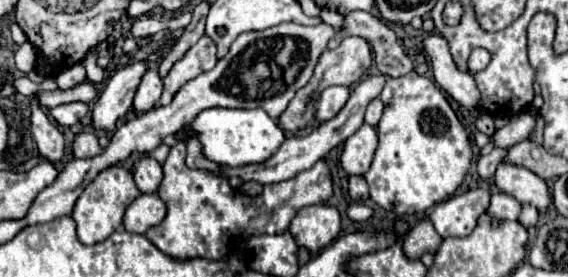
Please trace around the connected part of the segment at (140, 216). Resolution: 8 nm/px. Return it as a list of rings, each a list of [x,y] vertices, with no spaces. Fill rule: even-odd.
[[[140,194],[124,212],[124,228],[134,234],[144,234],[148,228],[160,224],[166,216],[166,204],[160,200],[158,194]]]

